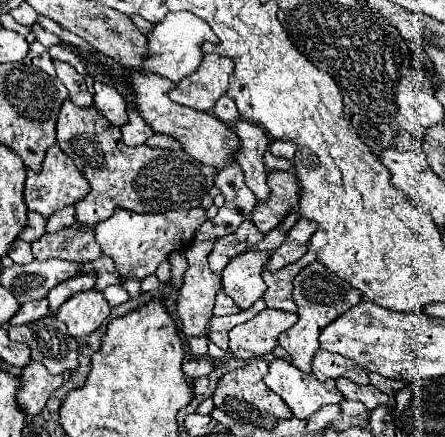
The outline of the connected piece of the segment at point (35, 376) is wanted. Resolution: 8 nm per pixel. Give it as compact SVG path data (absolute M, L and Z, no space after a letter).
M30 361L22 371L22 389L18 391L18 403L28 415L38 415L48 397L70 379L70 371L52 375L40 361Z

